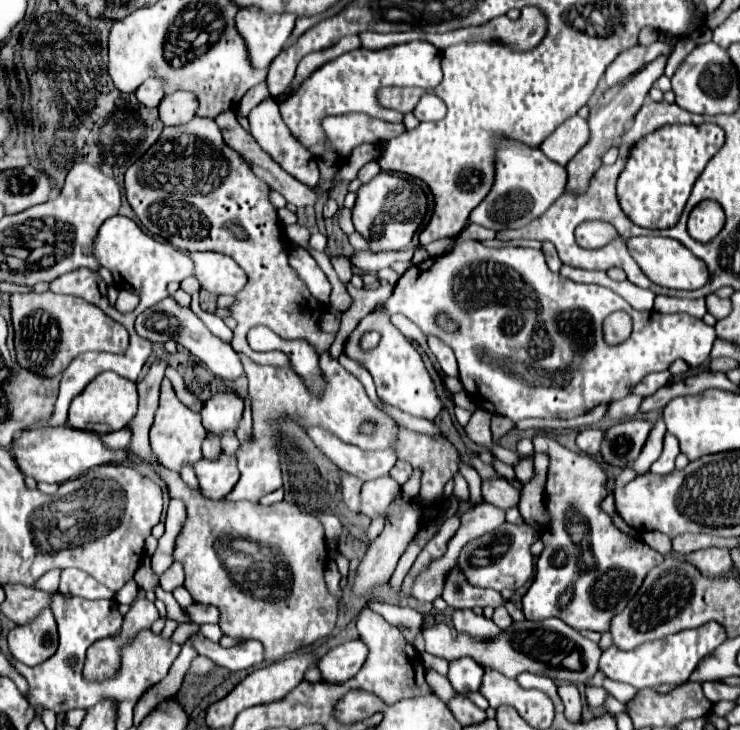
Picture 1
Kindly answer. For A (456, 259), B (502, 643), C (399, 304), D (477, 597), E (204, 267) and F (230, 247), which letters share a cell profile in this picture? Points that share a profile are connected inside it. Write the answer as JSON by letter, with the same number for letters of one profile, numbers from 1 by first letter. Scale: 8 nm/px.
{"A":1,"B":2,"C":1,"D":3,"E":4,"F":5}

